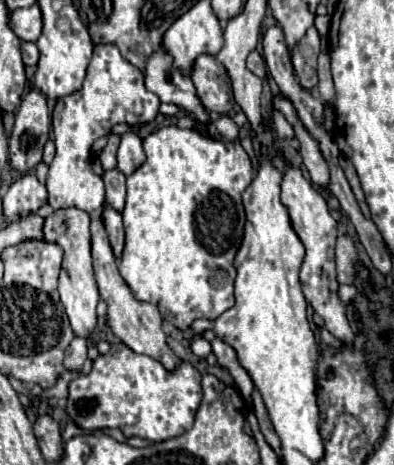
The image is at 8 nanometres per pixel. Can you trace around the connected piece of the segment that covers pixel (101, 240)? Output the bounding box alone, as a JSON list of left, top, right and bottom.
[91,218,179,370]

